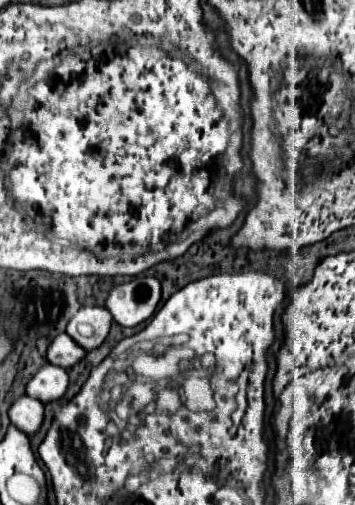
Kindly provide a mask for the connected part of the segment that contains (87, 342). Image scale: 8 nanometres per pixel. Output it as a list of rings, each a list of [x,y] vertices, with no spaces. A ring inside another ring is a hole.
[[[100,306],[80,308],[78,314],[68,322],[68,336],[72,336],[84,350],[98,348],[112,326],[112,314]]]

